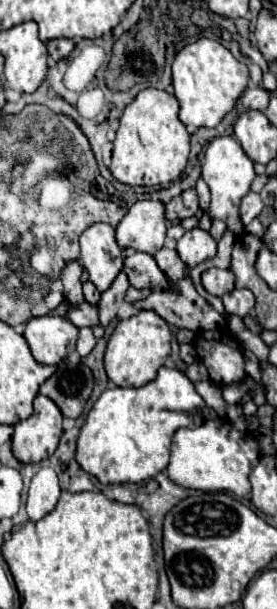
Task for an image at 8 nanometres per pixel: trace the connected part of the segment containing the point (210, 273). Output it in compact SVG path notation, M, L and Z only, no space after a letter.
M207 269L203 273L203 287L211 295L225 295L235 287L235 275L229 269Z

